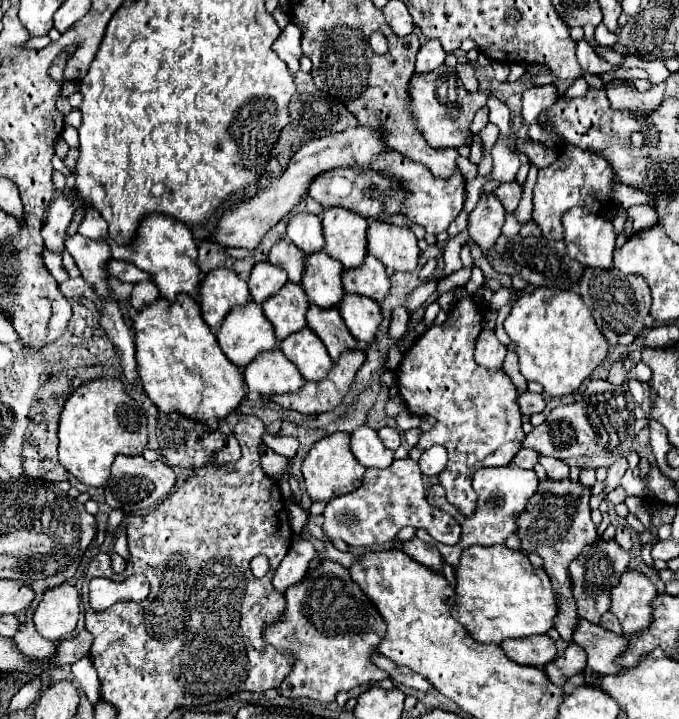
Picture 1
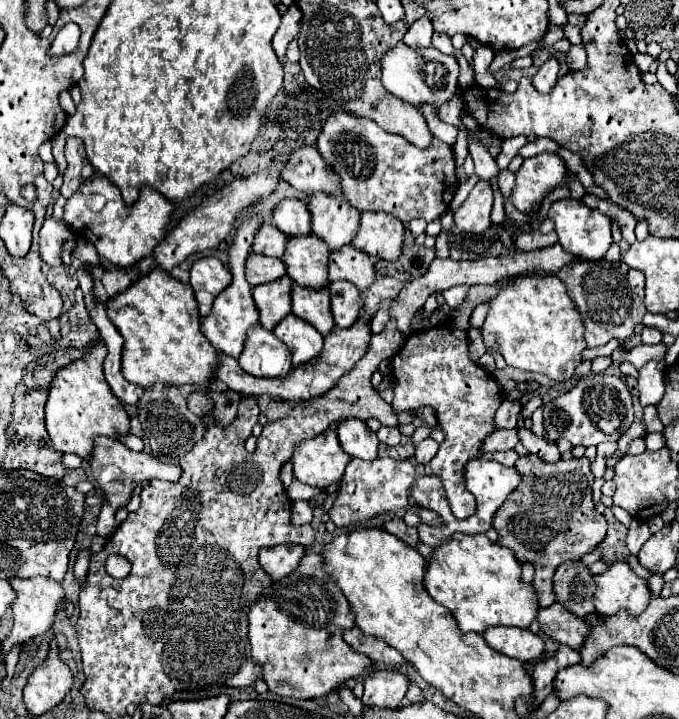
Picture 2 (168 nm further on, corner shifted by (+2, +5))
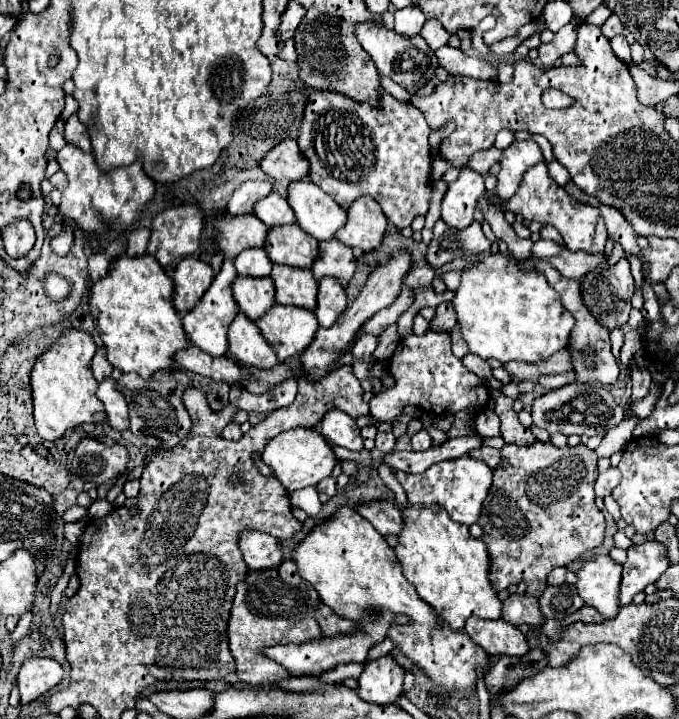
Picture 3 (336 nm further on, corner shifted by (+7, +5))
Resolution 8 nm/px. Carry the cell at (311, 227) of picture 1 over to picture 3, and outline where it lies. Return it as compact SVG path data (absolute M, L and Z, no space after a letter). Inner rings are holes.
M271 191L265 199L261 199L255 205L255 217L259 217L267 227L275 227L275 225L295 225L297 223L291 205L277 191Z

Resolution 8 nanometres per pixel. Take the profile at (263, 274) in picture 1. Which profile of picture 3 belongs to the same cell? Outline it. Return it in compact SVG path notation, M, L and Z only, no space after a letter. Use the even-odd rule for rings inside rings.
M247 249L235 257L237 275L243 277L269 277L271 275L271 259L265 249Z

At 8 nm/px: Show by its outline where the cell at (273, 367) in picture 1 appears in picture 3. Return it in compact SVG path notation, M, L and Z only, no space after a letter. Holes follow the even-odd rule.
M239 313L229 327L229 353L257 369L271 369L279 363L273 345L265 341L259 327L243 313Z

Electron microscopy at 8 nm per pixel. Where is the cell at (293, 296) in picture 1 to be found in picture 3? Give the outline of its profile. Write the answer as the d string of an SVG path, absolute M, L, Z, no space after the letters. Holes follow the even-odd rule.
M237 277L233 295L239 309L253 321L261 319L275 305L275 285L271 277Z

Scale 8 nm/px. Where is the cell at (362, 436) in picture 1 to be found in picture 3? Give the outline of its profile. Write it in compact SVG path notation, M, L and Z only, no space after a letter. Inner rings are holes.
M329 411L323 417L321 433L325 435L325 439L329 439L331 443L335 443L339 447L345 447L345 449L351 449L351 451L363 449L363 439L359 435L357 421L351 419L343 411Z

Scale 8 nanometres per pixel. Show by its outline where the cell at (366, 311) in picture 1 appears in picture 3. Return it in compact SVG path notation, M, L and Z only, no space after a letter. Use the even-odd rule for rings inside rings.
M335 277L319 279L319 295L317 295L317 321L321 327L331 327L339 315L347 309L347 293L345 287Z

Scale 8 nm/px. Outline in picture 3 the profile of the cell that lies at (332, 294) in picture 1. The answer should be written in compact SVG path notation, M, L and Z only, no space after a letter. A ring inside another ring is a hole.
M281 225L269 229L265 251L277 265L311 269L319 253L319 241L299 225Z

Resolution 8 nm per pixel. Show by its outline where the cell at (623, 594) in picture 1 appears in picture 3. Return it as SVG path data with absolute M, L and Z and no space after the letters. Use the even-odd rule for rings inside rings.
M609 555L589 559L577 571L577 591L585 605L595 607L605 617L619 613L619 587L623 567Z

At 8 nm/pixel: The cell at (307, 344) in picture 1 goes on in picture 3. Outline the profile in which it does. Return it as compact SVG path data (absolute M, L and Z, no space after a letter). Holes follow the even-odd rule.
M275 305L273 311L267 311L257 321L257 327L261 329L263 337L275 347L279 363L285 363L289 357L305 351L305 347L311 345L319 323L313 311Z

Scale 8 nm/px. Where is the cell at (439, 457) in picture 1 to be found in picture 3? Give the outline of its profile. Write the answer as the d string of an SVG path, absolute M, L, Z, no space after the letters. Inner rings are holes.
M421 429L417 435L411 437L411 447L413 451L425 451L427 447L431 447L431 437L425 429Z

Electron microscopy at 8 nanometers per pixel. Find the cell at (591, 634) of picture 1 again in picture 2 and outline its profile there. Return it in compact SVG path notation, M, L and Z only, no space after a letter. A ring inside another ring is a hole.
M552 603L552 607L540 607L536 621L540 629L558 641L560 645L568 645L572 649L580 649L588 635L588 623L572 613L568 613L560 603Z

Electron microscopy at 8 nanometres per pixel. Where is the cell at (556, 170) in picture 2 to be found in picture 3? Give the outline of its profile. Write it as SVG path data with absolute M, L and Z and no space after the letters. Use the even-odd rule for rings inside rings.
M513 141L501 157L501 173L497 175L497 193L503 201L509 201L523 181L529 167L543 163L543 153L535 141Z

